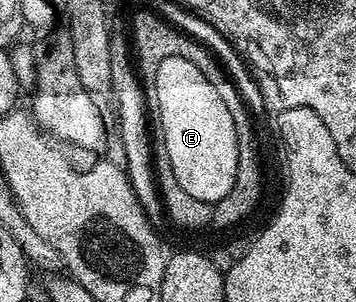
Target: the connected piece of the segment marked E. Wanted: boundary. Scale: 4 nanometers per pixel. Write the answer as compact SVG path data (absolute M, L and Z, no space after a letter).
M170 57L157 67L153 86L159 104L159 125L169 151L173 175L181 188L198 201L217 202L229 194L237 179L238 143L233 118L217 90L189 63Z

